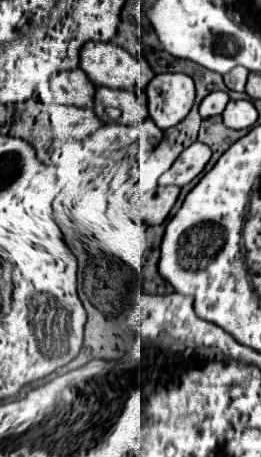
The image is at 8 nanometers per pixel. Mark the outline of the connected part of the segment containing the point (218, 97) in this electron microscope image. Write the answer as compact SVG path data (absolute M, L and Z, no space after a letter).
M211 92L209 96L203 98L201 106L199 106L199 114L201 118L211 118L211 116L217 116L225 110L229 102L229 96L225 92Z

